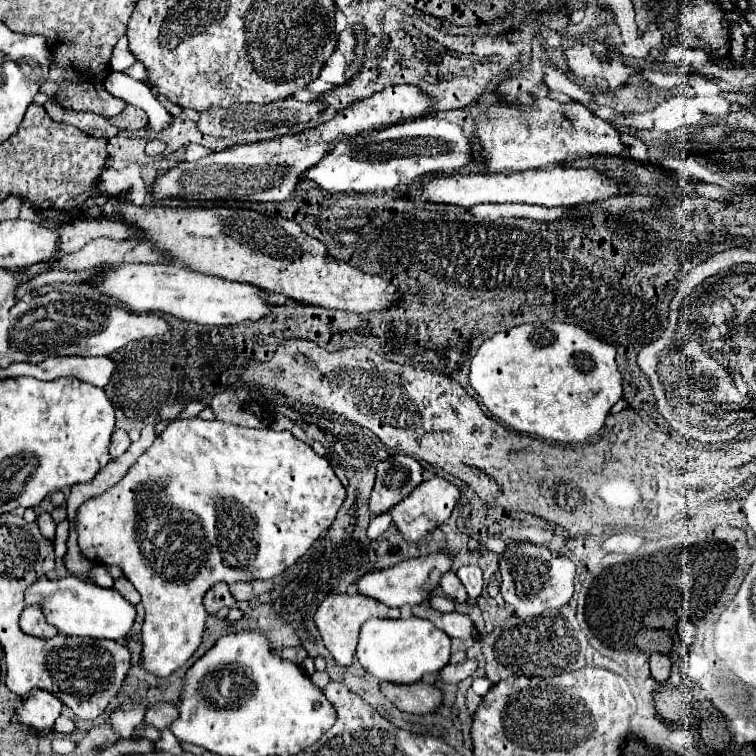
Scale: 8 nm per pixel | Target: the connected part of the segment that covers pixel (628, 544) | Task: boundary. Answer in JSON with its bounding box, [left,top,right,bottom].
[603,533,645,553]

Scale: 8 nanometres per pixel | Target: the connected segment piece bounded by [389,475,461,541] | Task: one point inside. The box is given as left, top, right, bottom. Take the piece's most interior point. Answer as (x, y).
(429, 505)

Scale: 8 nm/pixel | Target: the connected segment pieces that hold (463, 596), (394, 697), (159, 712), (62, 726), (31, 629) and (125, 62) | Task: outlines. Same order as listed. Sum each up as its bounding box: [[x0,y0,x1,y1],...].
[[439,571,467,603],[381,683,443,715],[145,703,177,731],[51,717,75,735],[19,605,57,639],[111,37,135,71]]

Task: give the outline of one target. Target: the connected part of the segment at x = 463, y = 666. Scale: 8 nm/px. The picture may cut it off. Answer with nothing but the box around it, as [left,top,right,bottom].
[439,659,477,683]

